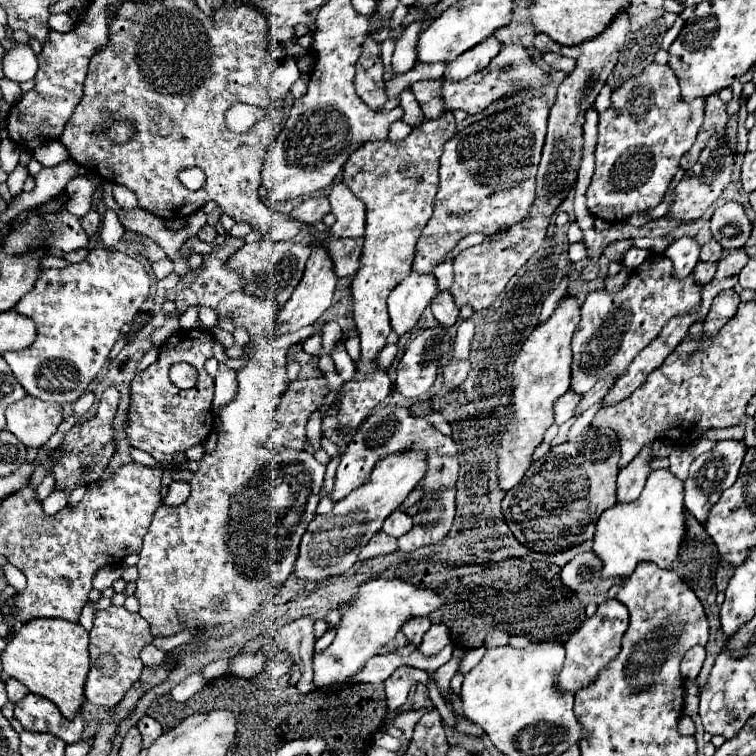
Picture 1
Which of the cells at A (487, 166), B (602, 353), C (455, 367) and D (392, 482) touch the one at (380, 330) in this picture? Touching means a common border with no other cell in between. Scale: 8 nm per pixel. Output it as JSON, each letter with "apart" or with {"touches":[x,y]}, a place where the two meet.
{"A":{"touches":[433,201]},"B":"apart","C":"apart","D":"apart"}

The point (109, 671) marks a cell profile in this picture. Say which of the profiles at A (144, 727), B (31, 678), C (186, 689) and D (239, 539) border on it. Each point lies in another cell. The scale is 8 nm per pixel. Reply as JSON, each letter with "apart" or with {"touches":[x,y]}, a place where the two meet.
{"A":"apart","B":{"touches":[89,666]},"C":"apart","D":{"touches":[147,622]}}

